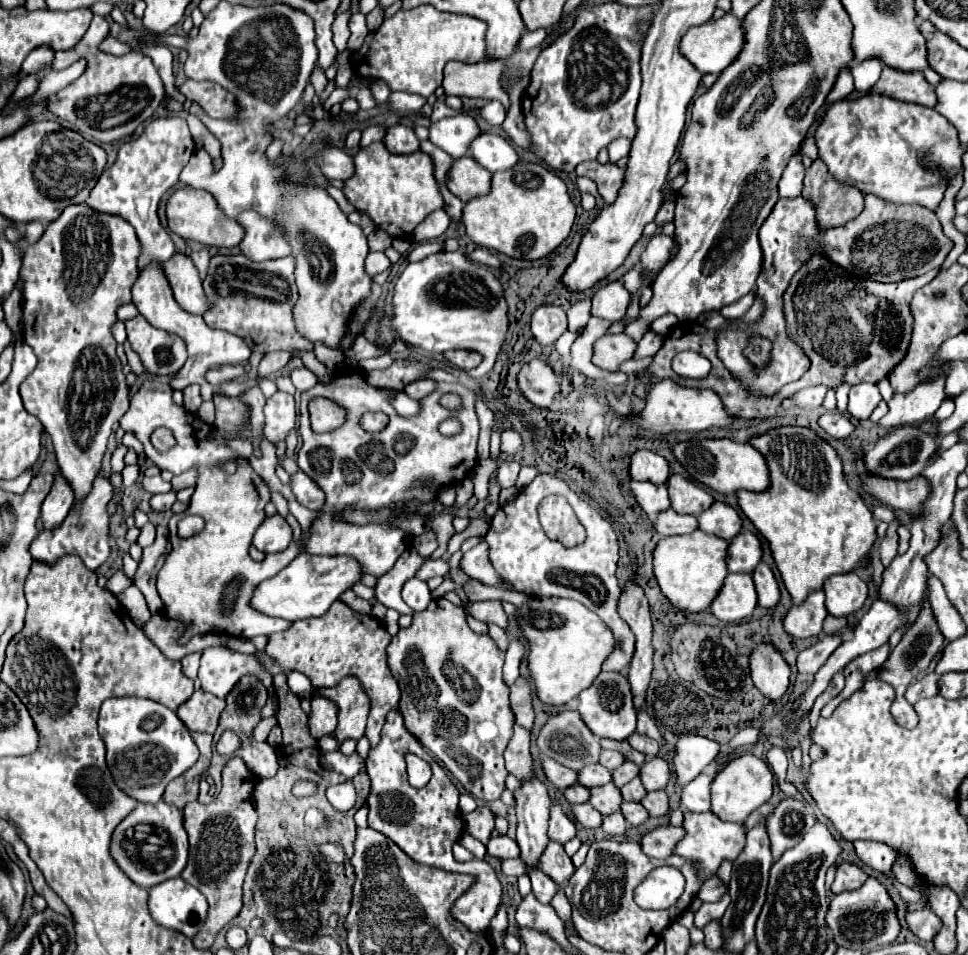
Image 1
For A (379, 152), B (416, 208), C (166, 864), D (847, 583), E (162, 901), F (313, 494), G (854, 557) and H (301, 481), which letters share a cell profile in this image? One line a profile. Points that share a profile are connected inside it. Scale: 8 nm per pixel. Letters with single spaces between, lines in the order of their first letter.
A B
C
D
E
F H
G

